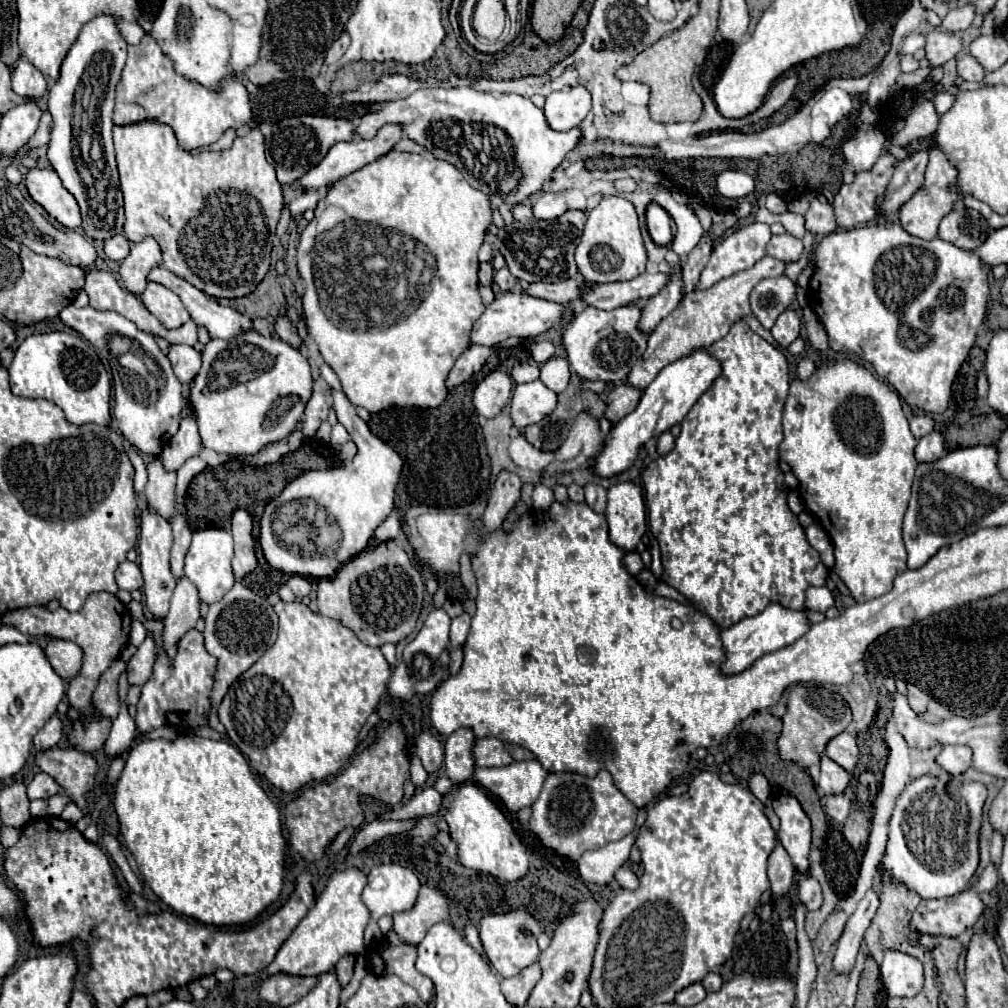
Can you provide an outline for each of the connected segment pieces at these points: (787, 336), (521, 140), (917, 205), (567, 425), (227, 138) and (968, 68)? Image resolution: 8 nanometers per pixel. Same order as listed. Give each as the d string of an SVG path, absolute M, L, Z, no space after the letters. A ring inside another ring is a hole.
M785 309L785 311L777 317L777 323L775 323L773 329L771 329L775 341L777 341L781 347L791 345L791 343L799 337L799 331L801 331L801 319L799 319L799 315L797 315L793 309Z
M455 87L455 89L419 89L413 95L391 101L391 103L381 103L377 109L365 113L355 127L355 135L361 139L371 139L375 137L377 129L385 123L401 123L405 127L407 137L413 141L421 143L427 147L437 159L443 159L451 165L455 165L465 181L483 193L493 189L493 195L503 195L497 185L497 173L491 169L491 165L483 165L483 135L481 129L483 125L463 125L463 123L487 123L487 125L497 125L505 129L507 137L511 139L513 151L515 151L515 163L521 169L521 187L523 181L533 181L533 193L537 191L537 181L547 181L553 173L555 167L561 165L565 155L581 141L581 129L573 127L569 131L553 131L543 115L543 109L535 107L531 99L509 93L509 95L499 95L493 97L489 93L479 93L471 87Z
M931 147L929 149L929 169L925 171L925 185L917 189L917 193L899 209L899 219L907 233L927 239L927 241L937 237L939 221L955 209L955 203L959 199L959 193L951 189L951 187L957 187L957 177L959 177L959 169L945 157L941 149Z
M573 375L567 389L559 393L557 409L551 415L547 415L543 421L529 425L523 431L523 437L535 449L557 451L581 411L589 411L593 419L603 417L603 409L605 409L603 399L599 399L599 395L593 391L581 391L579 383L581 383L581 377Z
M227 129L227 131L221 135L221 139L219 139L219 141L215 141L213 145L209 145L207 149L209 149L209 151L229 149L229 147L231 147L231 143L233 143L233 139L235 139L235 129Z
M963 55L957 59L957 73L963 81L969 81L969 83L981 83L985 79L985 69L971 55Z

